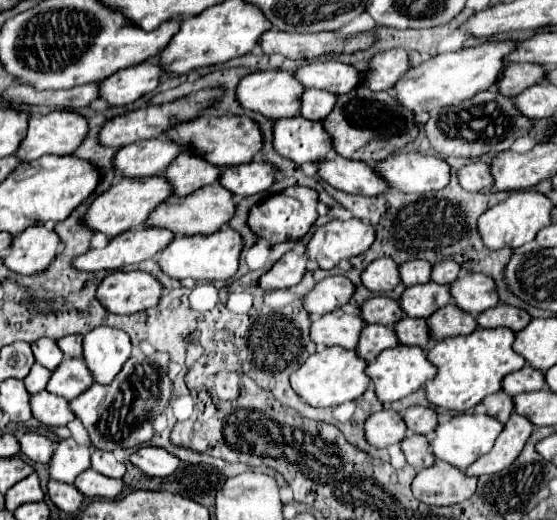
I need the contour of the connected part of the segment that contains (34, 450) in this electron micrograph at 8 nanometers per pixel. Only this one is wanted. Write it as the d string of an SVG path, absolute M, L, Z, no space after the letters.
M27 432L19 438L19 444L21 444L21 452L31 458L33 462L43 462L47 464L49 458L53 456L53 440L49 440L47 436L43 434L37 434L37 432Z

